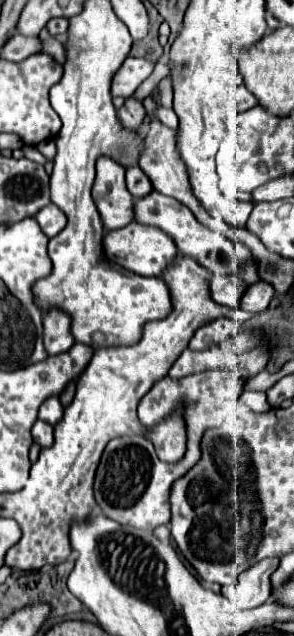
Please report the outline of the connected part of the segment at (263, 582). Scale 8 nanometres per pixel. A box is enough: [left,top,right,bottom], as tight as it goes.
[220,559,278,611]

